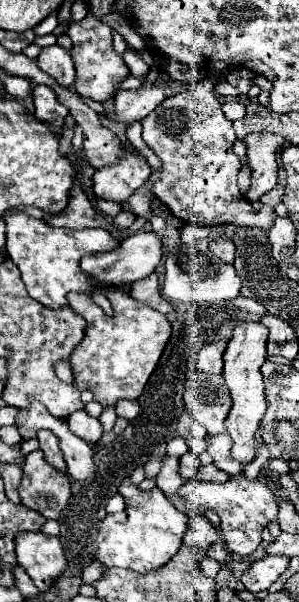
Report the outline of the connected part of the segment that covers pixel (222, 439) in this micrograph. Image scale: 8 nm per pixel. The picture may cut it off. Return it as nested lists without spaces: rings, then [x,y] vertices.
[[[227,433],[211,435],[207,439],[207,453],[213,457],[213,463],[229,475],[239,475],[243,467],[229,457],[229,449],[231,449],[231,437]]]

